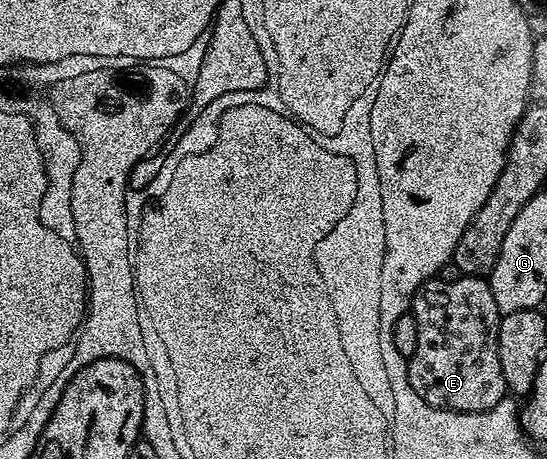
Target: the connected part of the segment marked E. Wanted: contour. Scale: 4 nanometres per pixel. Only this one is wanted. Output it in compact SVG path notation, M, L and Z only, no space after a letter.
M455 275L452 281L426 281L415 292L409 312L417 321L417 349L407 361L409 387L429 403L445 411L480 413L497 407L508 396L505 375L499 358L499 318L497 302L493 299L490 284L482 277Z

